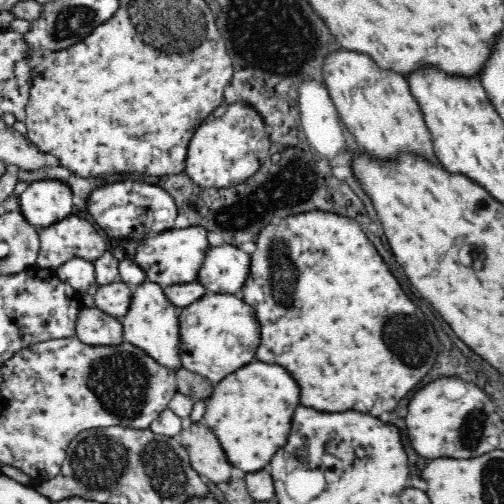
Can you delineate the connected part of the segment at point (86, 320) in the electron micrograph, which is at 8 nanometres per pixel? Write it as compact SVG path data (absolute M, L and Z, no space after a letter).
M86 307L77 320L77 337L86 344L118 346L124 340L123 322L98 307Z

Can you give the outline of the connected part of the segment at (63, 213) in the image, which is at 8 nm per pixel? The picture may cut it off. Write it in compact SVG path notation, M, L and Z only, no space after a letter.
M58 180L34 182L18 197L19 213L39 230L72 215L70 186Z

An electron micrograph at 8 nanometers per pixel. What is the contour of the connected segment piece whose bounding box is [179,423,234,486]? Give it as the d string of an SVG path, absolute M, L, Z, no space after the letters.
M186 424L179 437L189 452L191 464L218 486L232 482L232 464L214 432L200 424Z

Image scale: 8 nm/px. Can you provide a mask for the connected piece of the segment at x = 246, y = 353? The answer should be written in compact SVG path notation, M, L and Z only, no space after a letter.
M207 292L196 304L180 310L180 321L183 366L188 370L199 372L217 383L256 358L260 346L260 324L250 304L236 298L236 294Z

